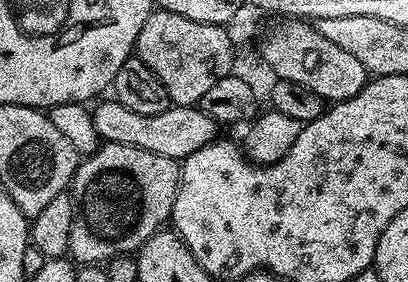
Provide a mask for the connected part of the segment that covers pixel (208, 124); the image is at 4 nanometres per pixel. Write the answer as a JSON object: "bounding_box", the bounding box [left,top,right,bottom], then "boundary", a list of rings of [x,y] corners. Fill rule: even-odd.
{"bounding_box":[92,98,219,162],"boundary":[[[116,98],[108,99],[102,99],[96,105],[98,108],[92,109],[95,130],[106,144],[135,146],[180,162],[195,154],[195,150],[210,144],[219,132],[219,125],[197,106],[170,106],[159,114],[144,116],[135,114],[135,110],[127,110],[127,106],[123,106]]]}

